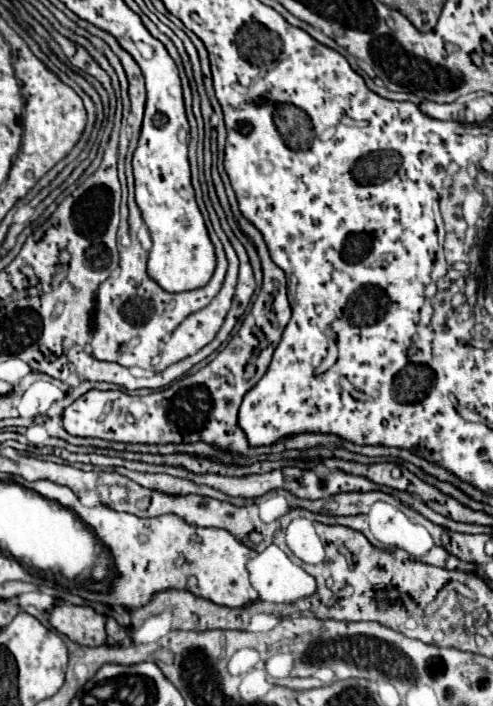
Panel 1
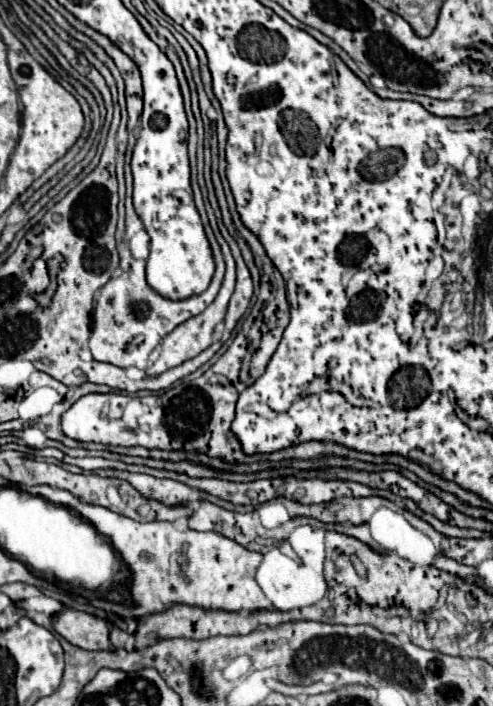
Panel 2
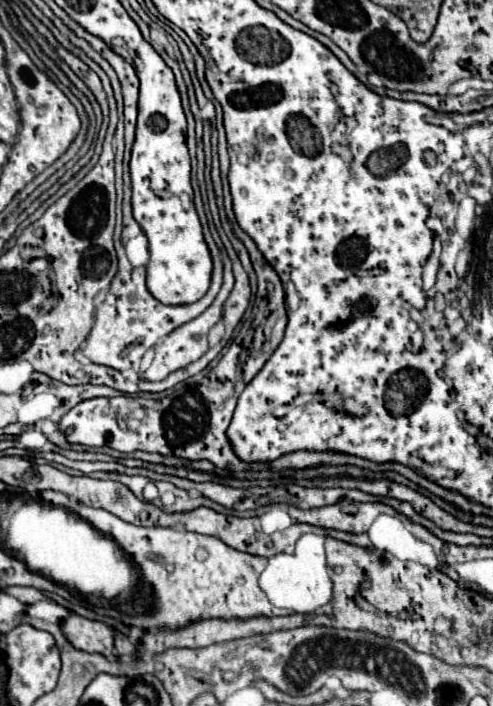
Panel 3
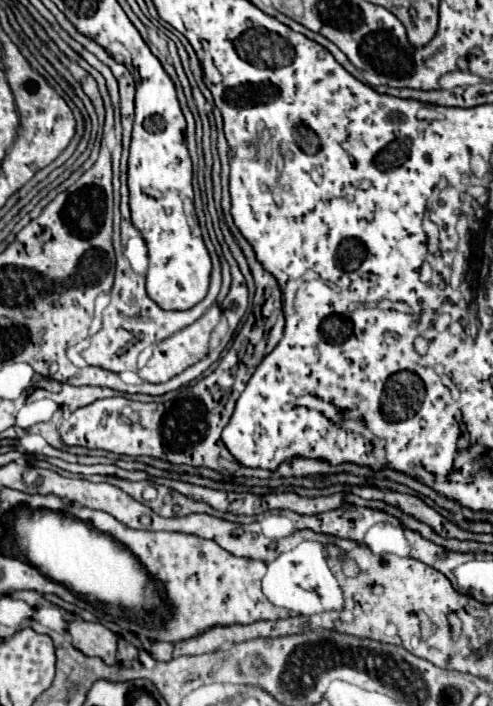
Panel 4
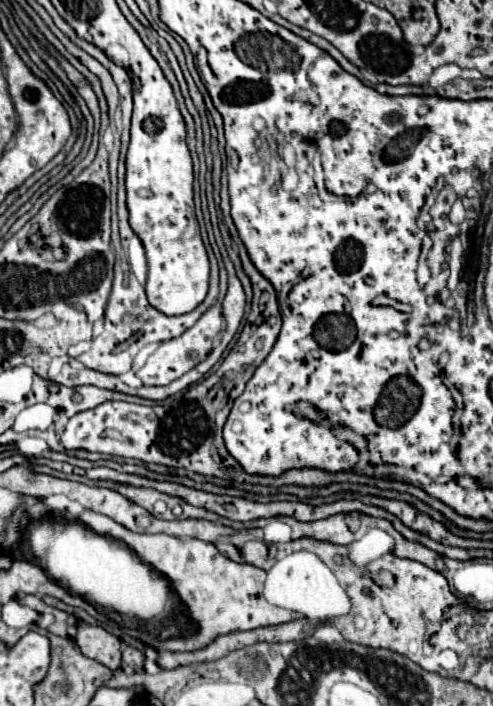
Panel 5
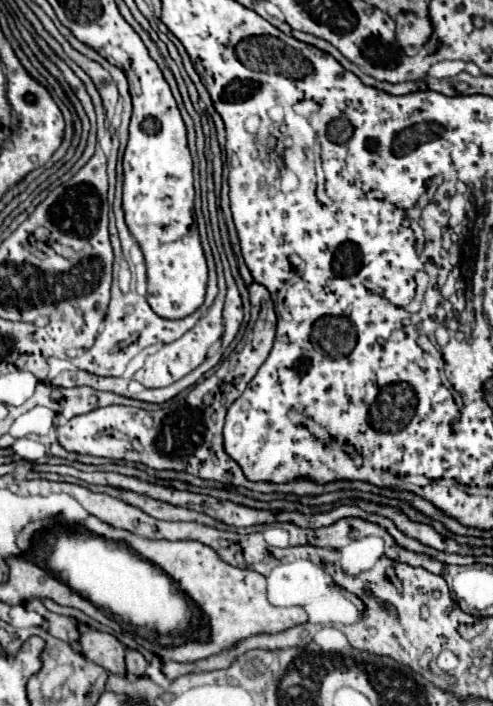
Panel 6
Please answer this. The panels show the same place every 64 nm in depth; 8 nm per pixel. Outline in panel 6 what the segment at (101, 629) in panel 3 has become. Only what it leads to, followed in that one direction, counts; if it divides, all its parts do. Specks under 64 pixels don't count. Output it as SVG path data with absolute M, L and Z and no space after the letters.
M88 628L86 632L80 634L78 642L88 660L96 662L98 666L102 666L114 674L126 672L126 664L124 664L126 646L116 636Z

